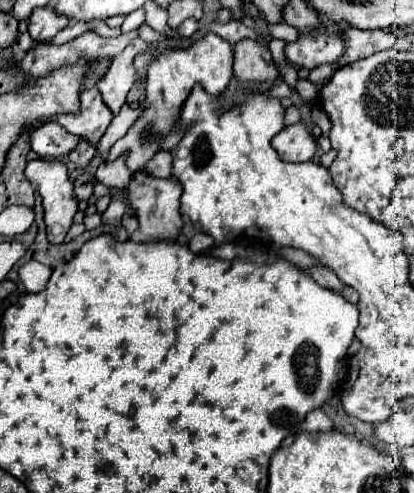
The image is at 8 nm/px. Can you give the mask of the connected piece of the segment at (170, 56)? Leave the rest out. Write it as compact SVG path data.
M205 33L195 39L189 47L167 47L163 53L151 59L149 75L147 75L147 109L133 123L125 137L121 137L109 151L109 159L117 159L121 153L129 151L127 167L131 173L141 171L145 163L159 151L159 139L175 129L175 121L179 119L179 109L185 103L191 87L201 83L203 89L211 95L219 95L233 77L233 47L229 41L215 33Z

